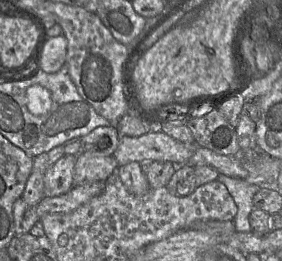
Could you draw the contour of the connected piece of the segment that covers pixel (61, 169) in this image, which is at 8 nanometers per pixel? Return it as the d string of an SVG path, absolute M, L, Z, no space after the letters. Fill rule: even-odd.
M64 155L44 174L44 195L57 197L67 193L73 186L76 156Z

